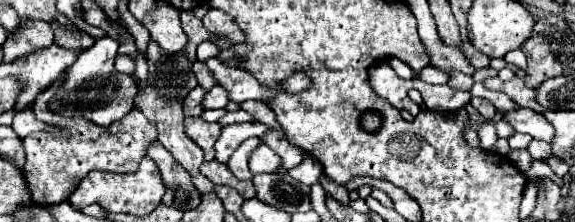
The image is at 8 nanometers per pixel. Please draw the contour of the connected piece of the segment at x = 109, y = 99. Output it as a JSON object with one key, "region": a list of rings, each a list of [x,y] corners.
{"region":[[[101,37],[95,41],[95,45],[79,55],[79,59],[73,63],[71,69],[67,69],[67,83],[57,91],[61,97],[61,115],[75,115],[85,117],[97,125],[109,125],[115,119],[121,119],[127,115],[127,111],[135,103],[135,95],[139,91],[137,81],[131,75],[119,73],[113,67],[113,61],[119,51],[119,41],[111,37]]]}

